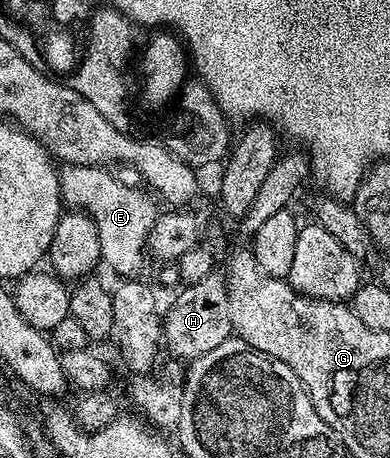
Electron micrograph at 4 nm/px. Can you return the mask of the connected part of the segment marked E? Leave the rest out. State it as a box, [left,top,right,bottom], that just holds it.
[58,165,157,274]

